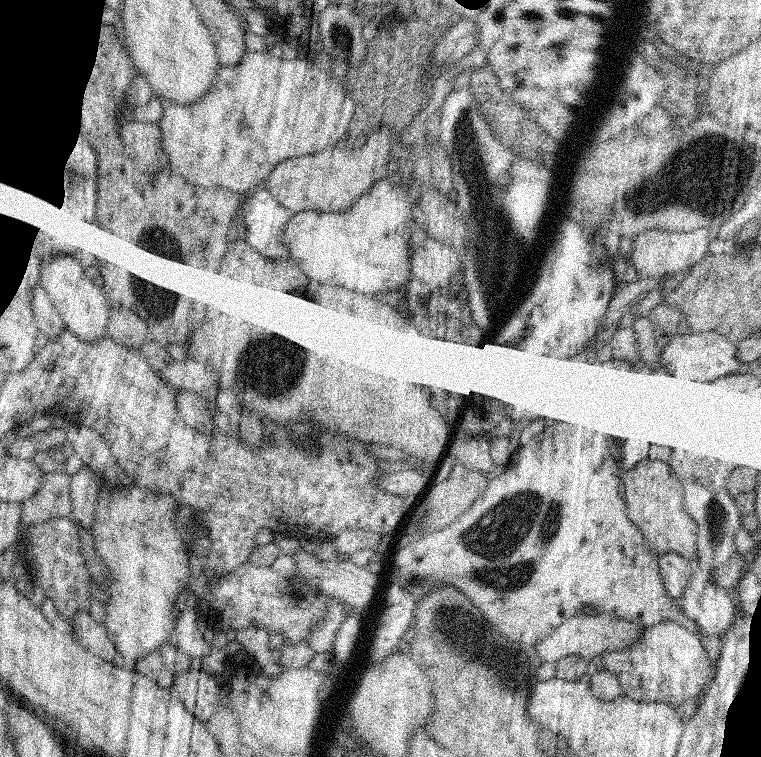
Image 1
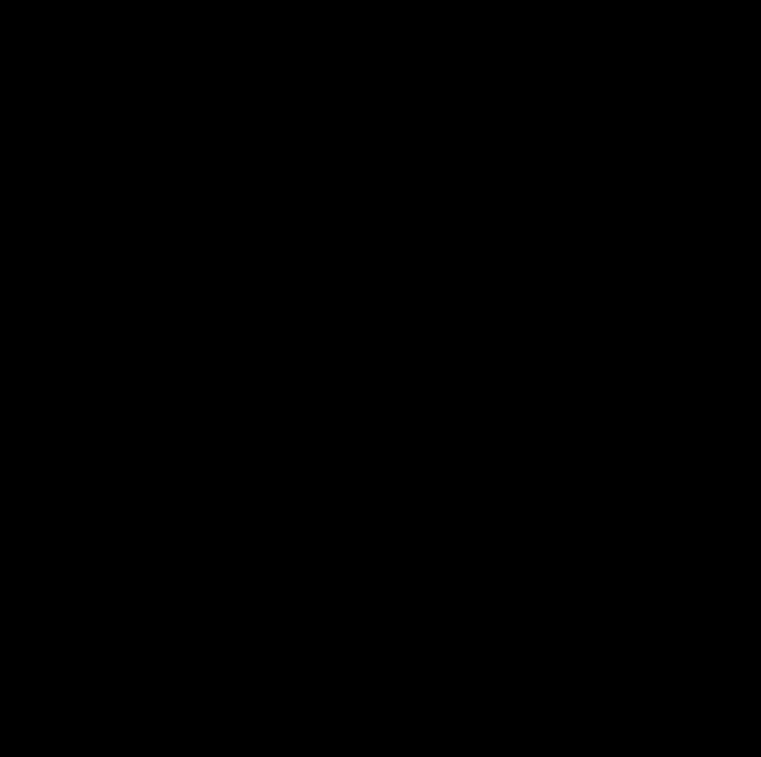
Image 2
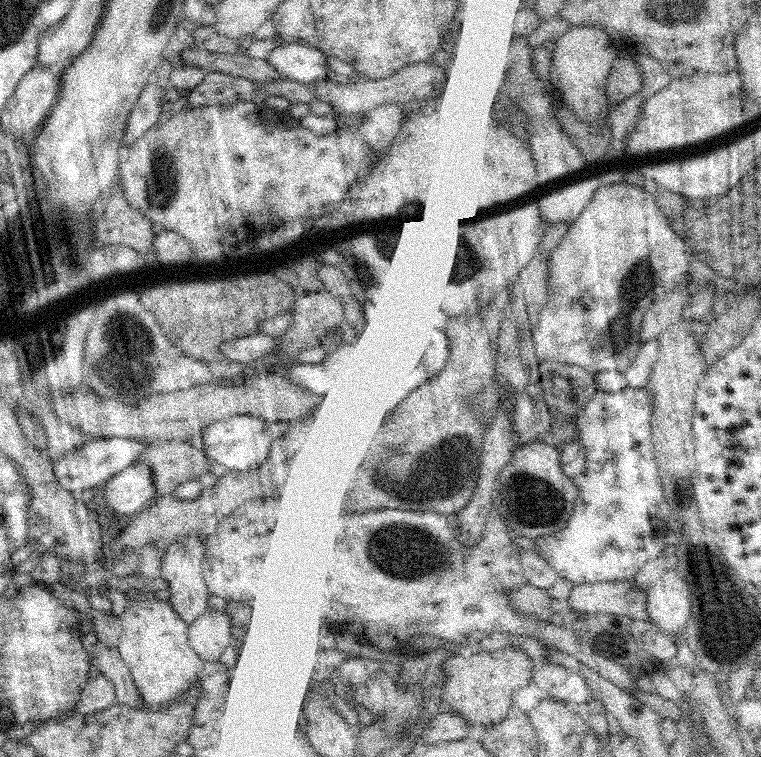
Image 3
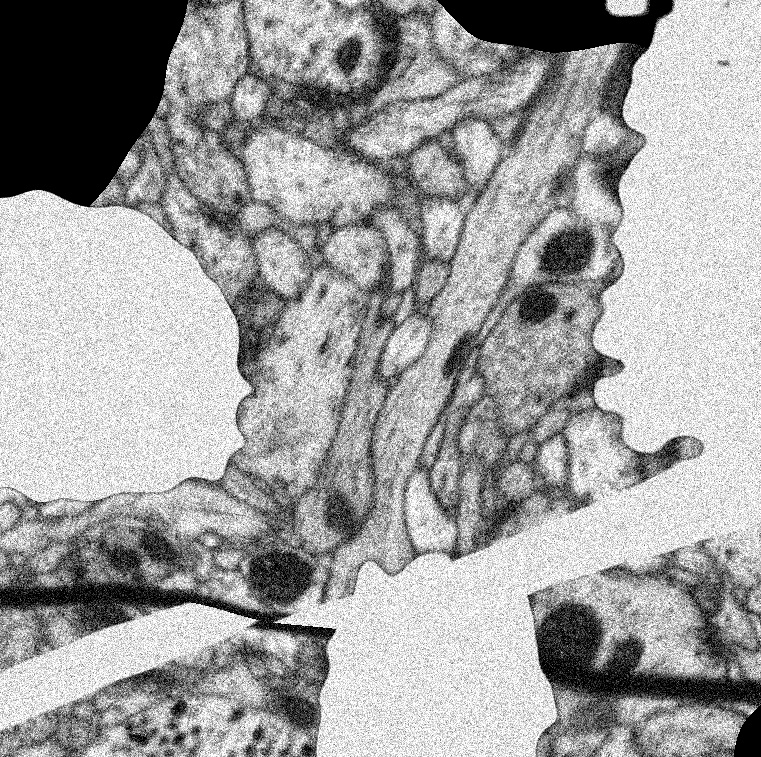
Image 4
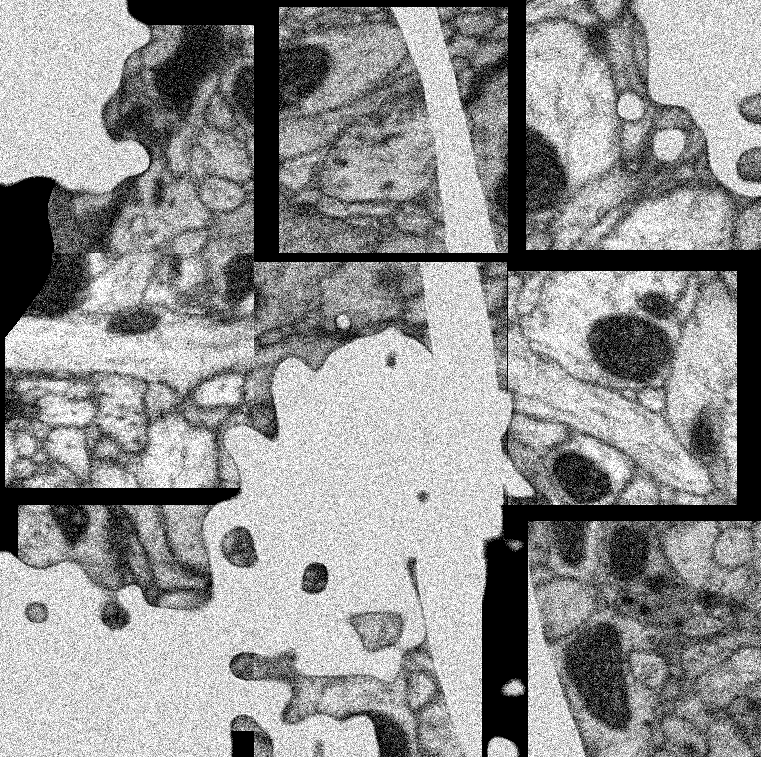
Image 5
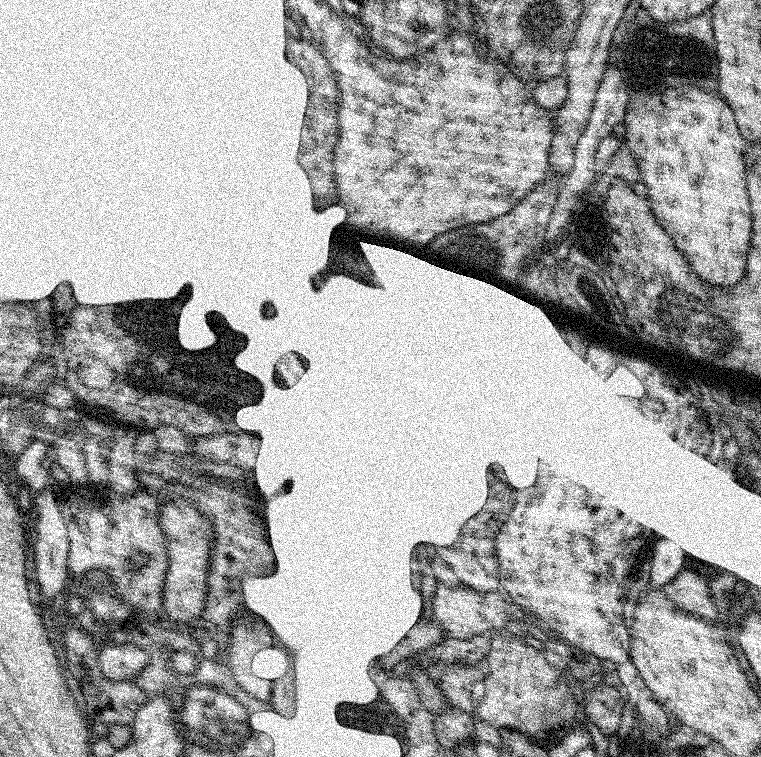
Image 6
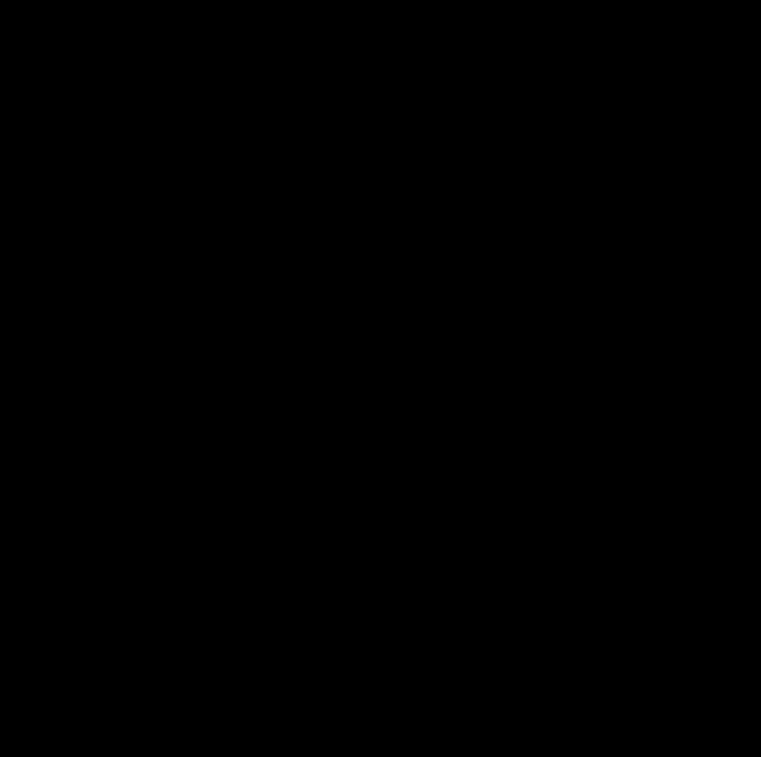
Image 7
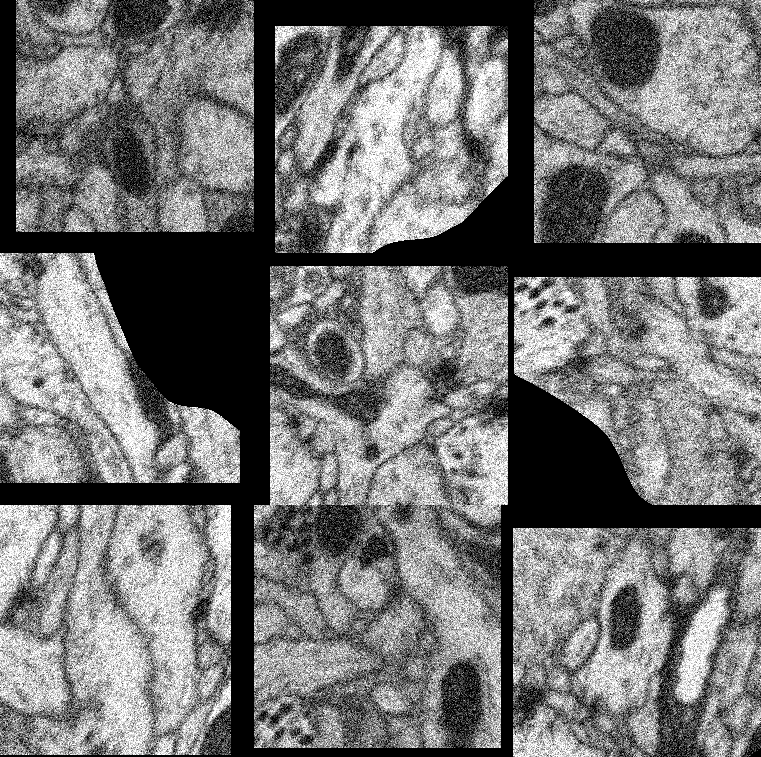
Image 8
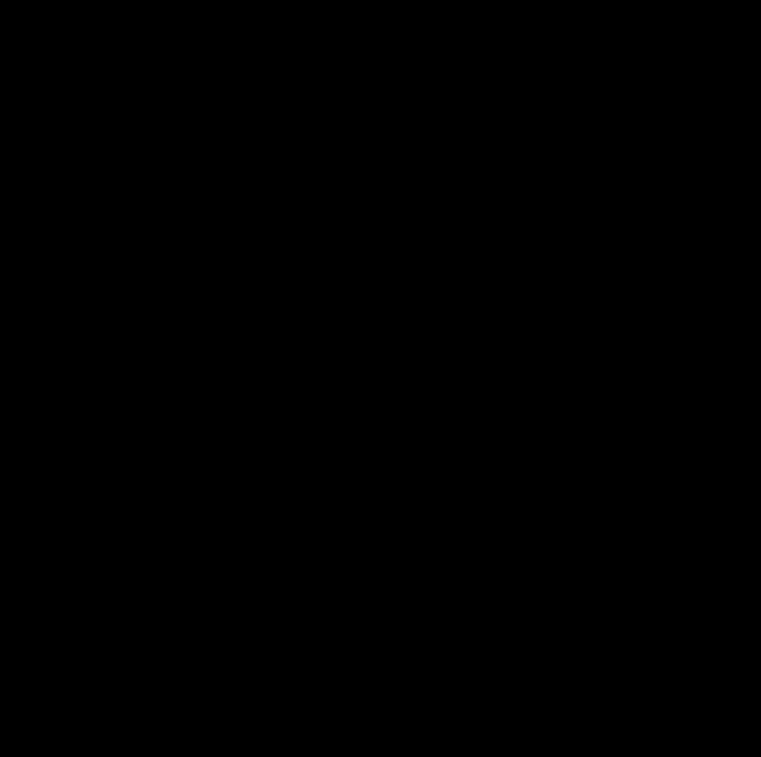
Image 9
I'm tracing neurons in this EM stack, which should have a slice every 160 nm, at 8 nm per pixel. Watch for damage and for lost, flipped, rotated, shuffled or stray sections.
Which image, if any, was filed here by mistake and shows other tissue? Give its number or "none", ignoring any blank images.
6

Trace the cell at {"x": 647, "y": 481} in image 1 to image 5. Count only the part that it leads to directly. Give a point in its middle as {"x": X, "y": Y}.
{"x": 557, "y": 609}

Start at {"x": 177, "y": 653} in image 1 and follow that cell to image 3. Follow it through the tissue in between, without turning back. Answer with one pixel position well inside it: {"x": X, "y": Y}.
{"x": 121, "y": 225}

